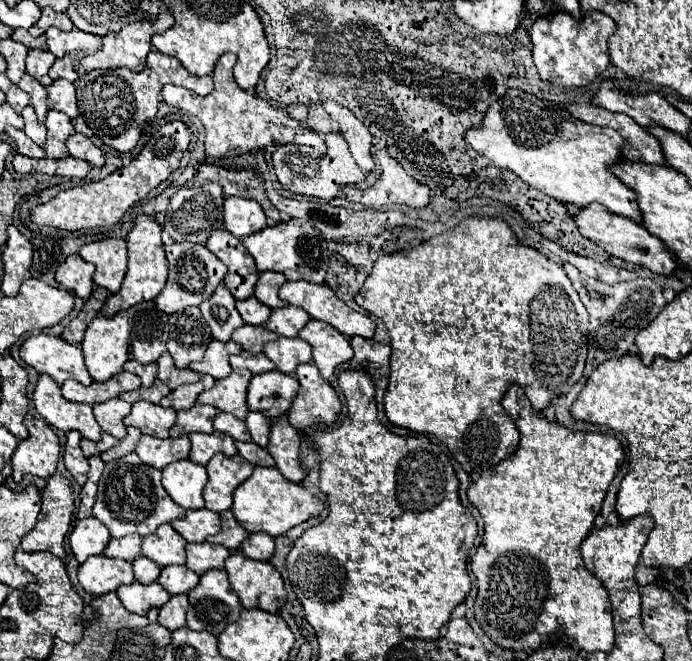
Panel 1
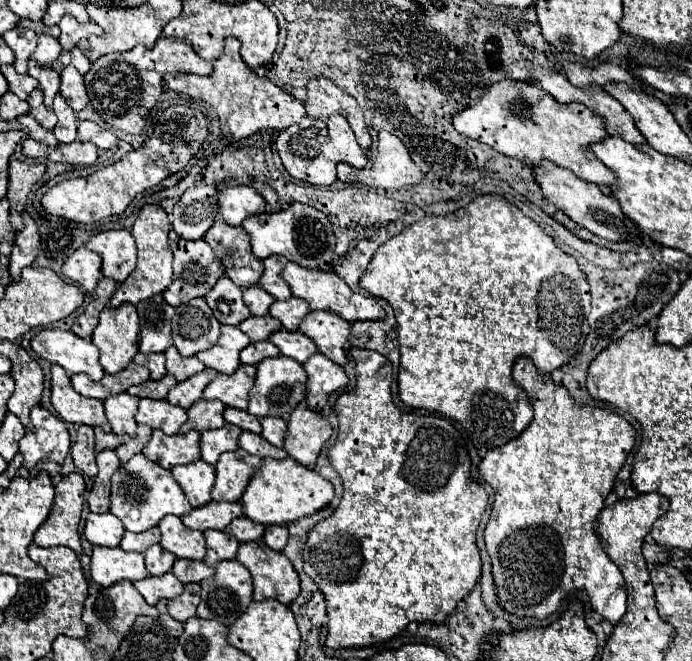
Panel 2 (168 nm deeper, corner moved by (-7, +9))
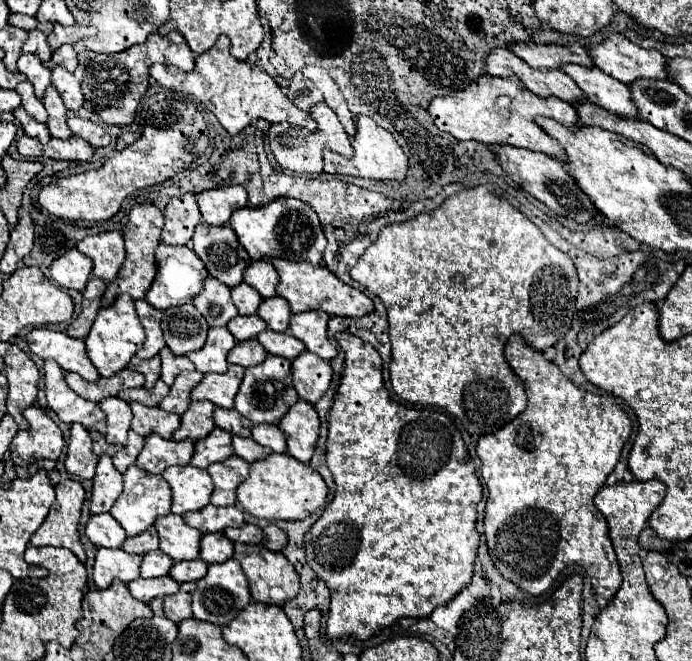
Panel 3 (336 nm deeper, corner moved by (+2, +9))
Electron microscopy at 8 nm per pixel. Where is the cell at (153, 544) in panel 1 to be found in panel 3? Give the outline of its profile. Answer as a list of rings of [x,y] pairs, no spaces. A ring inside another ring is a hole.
[[[167,515],[155,521],[155,529],[161,539],[161,551],[173,561],[189,561],[199,557],[201,531],[185,525],[183,517]]]

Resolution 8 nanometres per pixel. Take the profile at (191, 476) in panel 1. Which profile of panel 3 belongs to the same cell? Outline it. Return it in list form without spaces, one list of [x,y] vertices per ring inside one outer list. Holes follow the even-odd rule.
[[[191,465],[167,467],[163,471],[163,477],[173,491],[171,513],[183,515],[187,511],[197,511],[199,507],[205,507],[209,503],[213,481],[205,469],[195,469]]]

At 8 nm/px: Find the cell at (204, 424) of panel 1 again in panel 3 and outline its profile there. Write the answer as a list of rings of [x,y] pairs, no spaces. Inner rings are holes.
[[[193,401],[185,415],[181,415],[181,427],[173,433],[175,441],[205,439],[213,429],[213,409],[215,405],[209,401]]]

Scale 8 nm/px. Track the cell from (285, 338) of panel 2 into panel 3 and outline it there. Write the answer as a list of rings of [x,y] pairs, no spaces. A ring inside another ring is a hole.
[[[265,329],[261,335],[257,335],[257,341],[265,347],[267,353],[271,355],[281,355],[289,361],[293,361],[297,355],[301,355],[305,351],[305,345],[295,339],[289,333],[275,333],[271,329]]]

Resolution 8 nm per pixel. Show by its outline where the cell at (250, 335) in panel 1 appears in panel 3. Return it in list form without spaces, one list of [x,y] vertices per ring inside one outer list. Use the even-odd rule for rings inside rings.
[[[237,315],[227,323],[227,329],[237,341],[247,341],[247,339],[255,339],[263,329],[267,329],[267,323],[257,315],[247,315],[247,317]]]

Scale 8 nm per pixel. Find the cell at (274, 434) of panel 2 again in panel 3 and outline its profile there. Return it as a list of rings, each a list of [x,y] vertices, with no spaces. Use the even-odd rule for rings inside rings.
[[[253,425],[253,441],[257,441],[263,447],[273,449],[275,453],[285,453],[287,445],[285,445],[285,437],[281,433],[281,429],[277,425]]]

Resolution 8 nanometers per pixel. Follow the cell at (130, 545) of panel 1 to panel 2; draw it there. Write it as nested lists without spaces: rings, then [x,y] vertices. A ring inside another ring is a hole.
[[[152,527],[148,531],[142,531],[142,533],[130,533],[126,531],[122,541],[120,541],[120,547],[124,551],[146,551],[150,545],[156,545],[160,541],[160,531],[158,527]]]

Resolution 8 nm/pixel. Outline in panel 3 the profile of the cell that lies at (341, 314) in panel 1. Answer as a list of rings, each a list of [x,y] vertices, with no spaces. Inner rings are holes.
[[[273,259],[273,265],[281,279],[279,287],[277,287],[277,295],[281,295],[283,299],[289,301],[289,307],[293,313],[321,309],[321,311],[327,311],[331,317],[333,315],[363,317],[373,311],[373,301],[369,299],[369,295],[345,285],[323,265],[313,265],[309,261],[287,261],[287,259]]]

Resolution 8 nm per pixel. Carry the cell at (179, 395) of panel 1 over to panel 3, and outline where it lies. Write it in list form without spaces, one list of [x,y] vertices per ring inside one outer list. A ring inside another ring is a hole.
[[[183,371],[181,375],[177,375],[175,383],[171,385],[171,391],[167,397],[163,397],[163,401],[159,403],[159,407],[163,411],[169,411],[169,413],[177,413],[177,415],[183,415],[191,403],[189,399],[189,393],[191,389],[203,379],[203,373],[199,371]]]

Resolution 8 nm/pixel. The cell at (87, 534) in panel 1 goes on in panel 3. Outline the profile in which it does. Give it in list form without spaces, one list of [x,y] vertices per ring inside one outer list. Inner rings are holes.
[[[111,513],[91,515],[85,533],[93,545],[109,547],[109,549],[119,549],[127,537],[125,529],[111,517]]]

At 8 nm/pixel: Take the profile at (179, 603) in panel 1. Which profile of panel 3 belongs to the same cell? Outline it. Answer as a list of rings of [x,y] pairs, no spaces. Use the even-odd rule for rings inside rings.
[[[183,583],[179,593],[175,595],[167,595],[163,601],[165,601],[165,615],[173,621],[173,623],[181,623],[189,617],[193,617],[191,613],[191,597],[193,597],[193,591],[195,591],[195,583]]]

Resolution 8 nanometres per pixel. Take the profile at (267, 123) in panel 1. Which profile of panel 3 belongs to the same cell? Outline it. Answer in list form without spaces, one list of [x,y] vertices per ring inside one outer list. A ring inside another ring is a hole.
[[[221,35],[215,45],[195,57],[195,69],[185,73],[175,65],[155,63],[149,69],[149,75],[163,87],[171,87],[183,91],[187,95],[197,97],[205,103],[205,107],[219,119],[229,135],[237,135],[243,127],[247,127],[253,119],[265,119],[269,123],[293,121],[295,105],[281,93],[279,85],[265,69],[257,65],[249,65],[247,61],[239,61],[229,53],[229,39]]]

